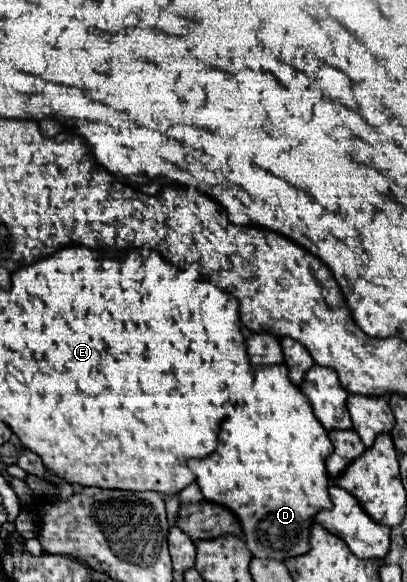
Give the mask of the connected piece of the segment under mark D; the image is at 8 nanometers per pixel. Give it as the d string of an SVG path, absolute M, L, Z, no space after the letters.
M274 364L254 370L254 386L246 394L246 412L238 418L226 418L218 434L216 450L202 460L188 460L188 468L196 476L196 484L208 502L226 506L238 516L244 530L244 540L254 558L286 560L302 556L310 550L312 518L320 510L330 510L328 496L330 478L326 472L326 458L332 452L328 432L314 416L310 402L302 396L302 390L290 382L286 364Z

